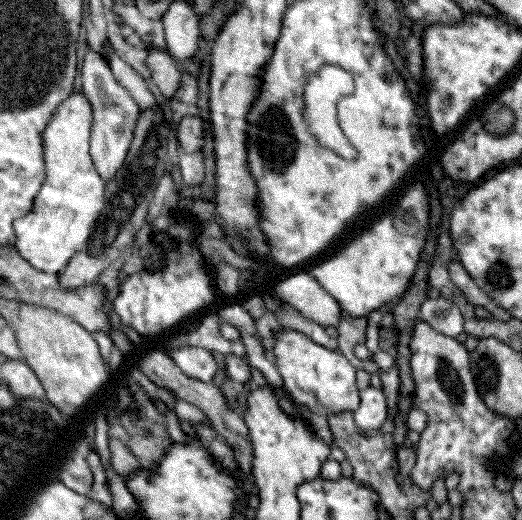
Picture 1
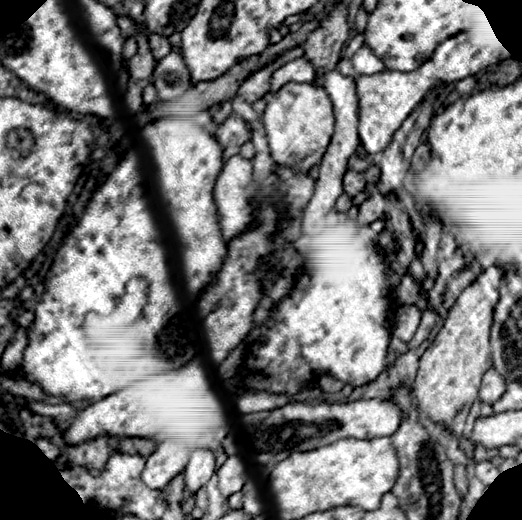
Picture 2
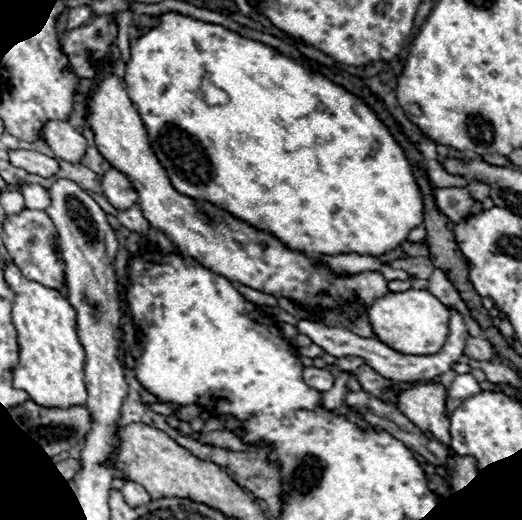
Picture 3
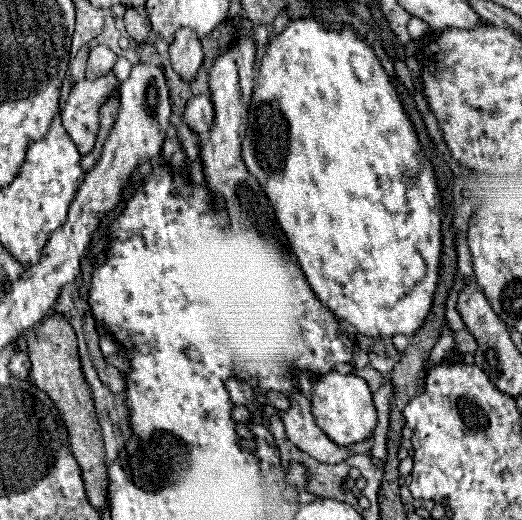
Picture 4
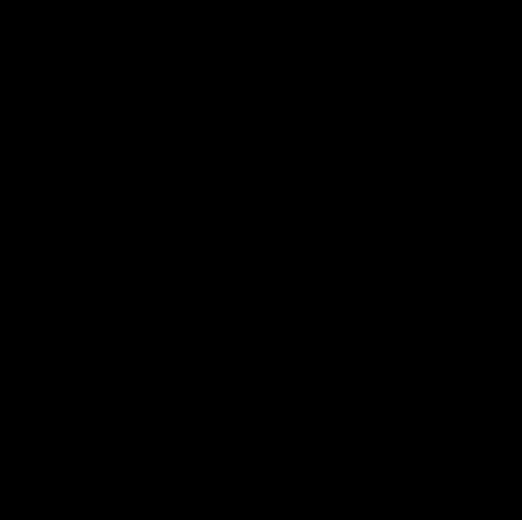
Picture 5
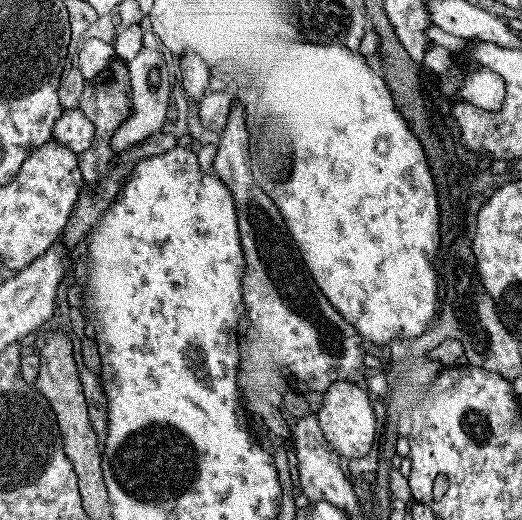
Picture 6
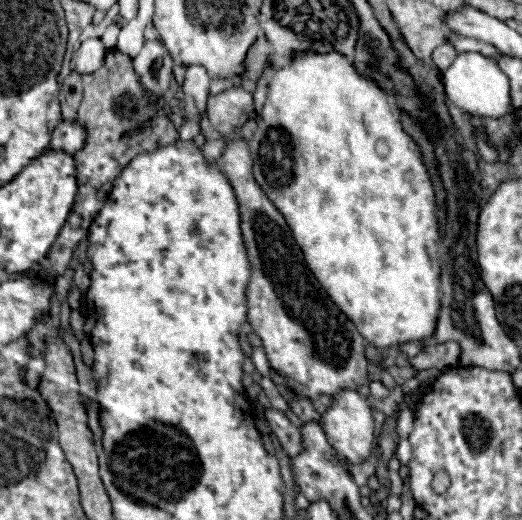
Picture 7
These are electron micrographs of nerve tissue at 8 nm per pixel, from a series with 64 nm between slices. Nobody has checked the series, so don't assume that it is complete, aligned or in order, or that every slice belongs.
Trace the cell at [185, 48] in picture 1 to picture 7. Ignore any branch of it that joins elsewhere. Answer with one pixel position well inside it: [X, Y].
[197, 83]

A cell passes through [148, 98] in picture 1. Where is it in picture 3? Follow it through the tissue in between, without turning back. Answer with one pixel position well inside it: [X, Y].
[37, 197]

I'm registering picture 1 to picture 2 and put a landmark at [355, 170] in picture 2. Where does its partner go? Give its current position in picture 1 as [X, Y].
[253, 389]

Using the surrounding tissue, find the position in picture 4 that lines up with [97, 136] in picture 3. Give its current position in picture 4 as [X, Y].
[210, 61]

